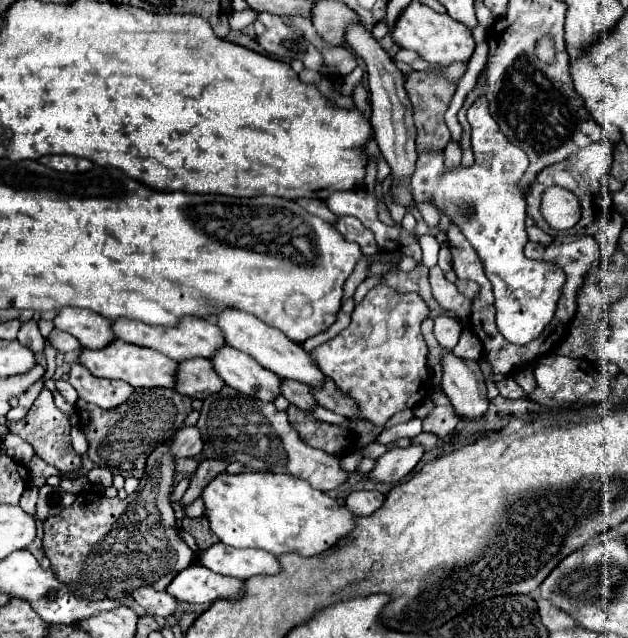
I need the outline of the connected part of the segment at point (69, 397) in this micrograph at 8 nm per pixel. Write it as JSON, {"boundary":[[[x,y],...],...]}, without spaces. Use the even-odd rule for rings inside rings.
{"boundary":[[[56,381],[57,391],[72,405],[76,405],[78,401],[77,392],[74,391],[72,385],[68,381]]]}

